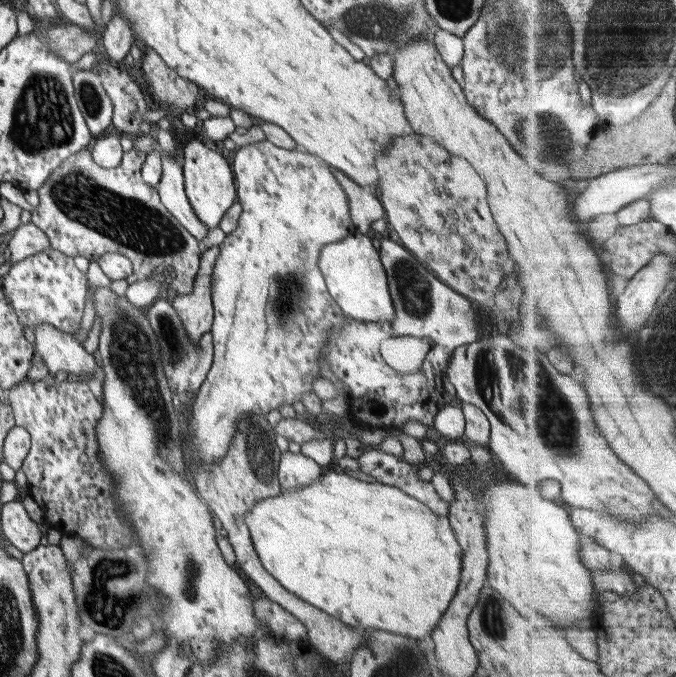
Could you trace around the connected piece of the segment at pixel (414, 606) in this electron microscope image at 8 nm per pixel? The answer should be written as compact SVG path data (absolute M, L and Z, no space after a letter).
M345 472L322 473L320 478L308 486L301 486L294 490L281 489L281 493L276 496L262 498L249 510L248 514L245 514L245 522L249 526L255 549L266 571L276 578L288 592L355 629L384 630L419 641L425 639L426 636L431 636L432 630L438 627L442 615L447 612L452 599L455 598L461 574L463 574L463 548L459 545L447 516L438 516L423 502L408 496L395 486L380 482L367 483L354 479Z

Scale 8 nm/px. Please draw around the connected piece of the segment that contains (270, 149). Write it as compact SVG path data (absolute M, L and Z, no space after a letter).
M266 139L236 148L235 151L236 156L234 156L234 162L232 162L231 167L235 180L237 201L241 204L242 213L240 214L237 227L230 234L227 234L224 242L218 246L221 252L219 252L212 273L214 320L211 333L213 334L213 363L205 381L199 388L198 394L192 400L192 406L190 406L192 410L187 412L187 419L190 420L188 423L189 432L186 432L185 435L182 434L182 440L184 444L188 444L192 448L192 456L196 458L196 462L203 462L204 464L219 462L227 455L227 448L231 446L231 442L237 433L238 421L242 421L249 414L266 416L270 410L278 409L284 404L292 405L294 402L300 401L302 394L313 392L312 382L321 376L320 362L322 362L324 357L322 346L336 330L341 330L345 323L345 314L327 290L322 271L318 268L319 256L325 244L340 242L349 234L357 232L357 228L352 224L352 218L350 218L348 195L345 194L342 186L338 184L334 174L330 172L330 167L318 156L309 154L299 148L284 149L275 146Z

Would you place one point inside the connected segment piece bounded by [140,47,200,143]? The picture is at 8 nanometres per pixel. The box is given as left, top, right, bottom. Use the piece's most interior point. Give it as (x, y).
(169, 88)

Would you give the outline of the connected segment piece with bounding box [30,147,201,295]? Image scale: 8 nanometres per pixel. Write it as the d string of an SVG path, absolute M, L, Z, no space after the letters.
M88 147L78 155L66 159L38 189L40 204L31 213L31 222L48 235L51 248L68 256L84 256L96 261L105 252L117 252L130 259L133 272L140 280L148 280L158 266L164 266L166 274L173 272L176 277L170 294L190 294L194 291L194 279L199 271L201 253L199 240L194 238L162 204L159 191L142 178L142 165L146 154L133 147L123 152L120 165L116 168L102 168L94 163Z

